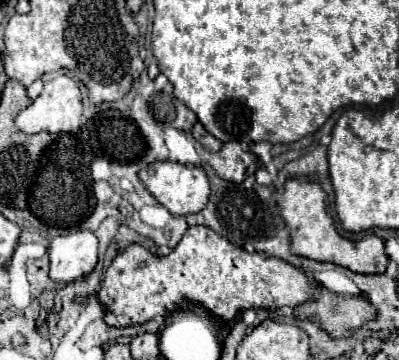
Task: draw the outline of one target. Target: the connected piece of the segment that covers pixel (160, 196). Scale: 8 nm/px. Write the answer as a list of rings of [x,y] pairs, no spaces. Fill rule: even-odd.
[[[156,162],[148,166],[146,170],[140,172],[140,180],[146,184],[150,194],[172,214],[172,216],[186,216],[186,214],[196,214],[200,212],[210,196],[208,188],[208,176],[204,174],[202,168],[192,166],[192,164],[178,164],[178,162]]]

